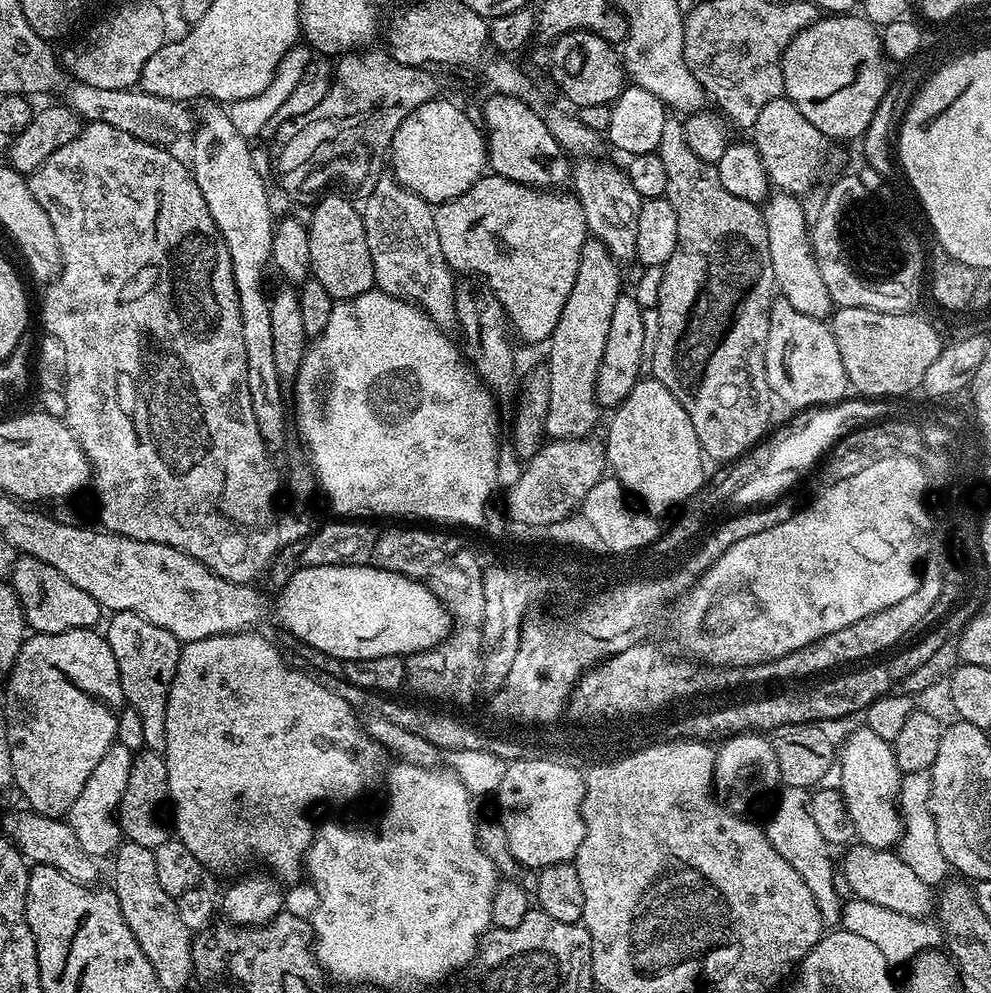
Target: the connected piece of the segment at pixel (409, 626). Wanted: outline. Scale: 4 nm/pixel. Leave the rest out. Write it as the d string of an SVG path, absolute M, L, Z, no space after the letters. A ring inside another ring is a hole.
M368 562L300 566L296 570L276 600L276 620L294 639L309 644L324 656L333 656L340 662L376 660L384 656L403 658L444 642L452 631L448 609L419 579L376 568Z

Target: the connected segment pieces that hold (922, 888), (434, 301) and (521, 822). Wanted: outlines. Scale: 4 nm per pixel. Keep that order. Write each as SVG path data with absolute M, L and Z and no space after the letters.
M857 843L845 852L848 853L844 856L844 876L848 879L848 888L853 897L877 903L902 915L924 918L933 911L933 889L922 878L918 878L914 870L910 870L910 866L906 866L906 862L902 862L895 851L868 848L865 844Z
M391 174L381 176L374 190L363 197L362 204L375 287L392 297L416 304L440 328L455 329L458 323L454 296L456 278L439 245L433 205L403 188Z
M513 760L505 766L501 784L496 788L494 799L500 803L500 820L504 823L502 839L507 844L510 854L524 868L539 870L551 864L575 861L576 851L584 841L584 821L582 805L586 776L575 764L559 764L550 760Z

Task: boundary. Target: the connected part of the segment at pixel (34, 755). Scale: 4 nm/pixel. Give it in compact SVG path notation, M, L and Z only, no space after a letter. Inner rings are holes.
M79 628L78 630L66 630L62 634L39 634L29 635L25 640L18 658L14 662L12 671L7 673L8 689L4 692L4 720L8 729L8 745L10 746L10 762L12 763L12 778L15 791L20 791L28 799L27 807L33 812L43 816L67 817L70 806L82 794L82 786L86 786L86 778L94 774L94 766L102 759L102 754L110 750L110 746L116 743L116 717L125 703L122 682L118 674L118 662L114 662L114 650L110 650L107 639L99 636L96 628Z

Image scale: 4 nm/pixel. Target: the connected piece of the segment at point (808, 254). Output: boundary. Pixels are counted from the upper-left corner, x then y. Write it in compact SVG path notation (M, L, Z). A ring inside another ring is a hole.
M776 190L764 201L762 211L767 241L770 243L771 264L781 297L796 310L816 319L825 319L833 311L834 305L813 256L810 226L803 214L801 201L793 193Z

